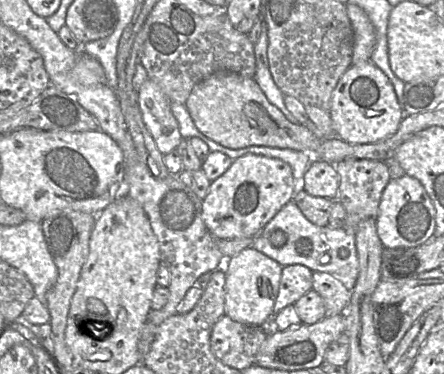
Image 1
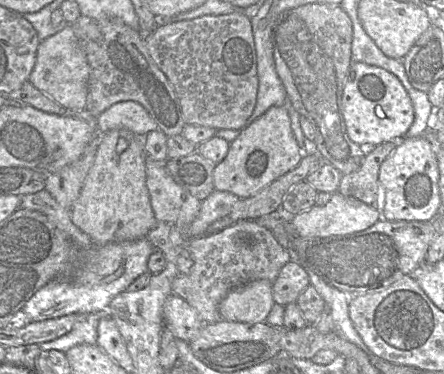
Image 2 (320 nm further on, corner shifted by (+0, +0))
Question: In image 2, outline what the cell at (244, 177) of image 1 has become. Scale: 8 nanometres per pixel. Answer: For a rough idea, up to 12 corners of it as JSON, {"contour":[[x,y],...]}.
{"contour":[[286,108],[241,129],[214,189],[250,197],[301,158]]}

